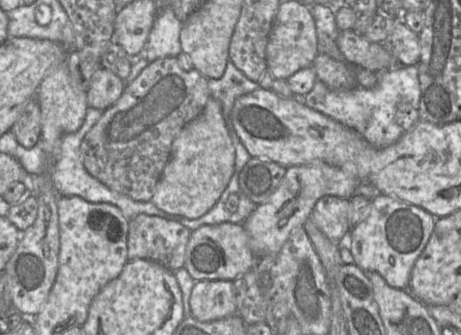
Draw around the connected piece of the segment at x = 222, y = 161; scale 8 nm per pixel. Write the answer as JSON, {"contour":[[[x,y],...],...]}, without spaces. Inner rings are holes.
{"contour":[[[210,97],[198,117],[189,122],[172,144],[171,157],[157,184],[152,203],[179,217],[198,219],[218,202],[234,173],[235,148],[226,126],[221,104]]]}

